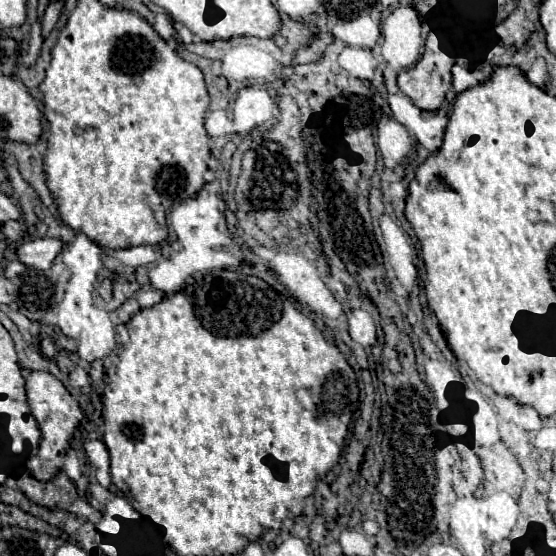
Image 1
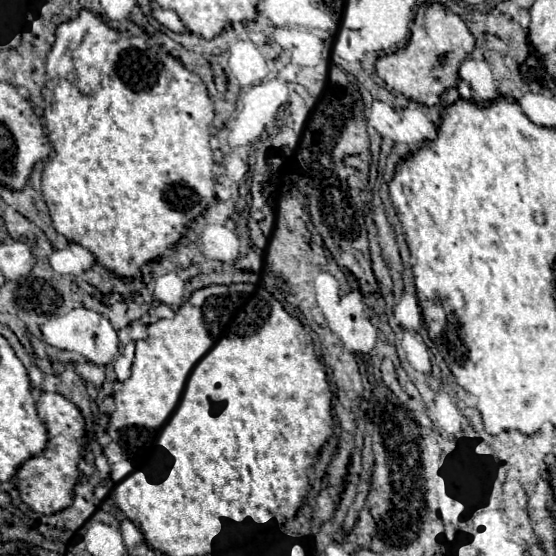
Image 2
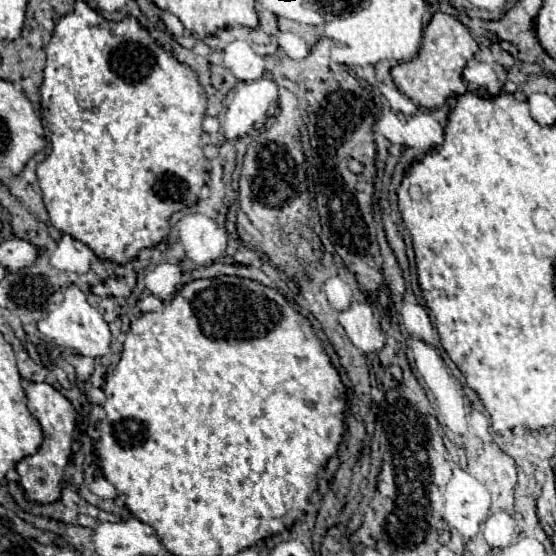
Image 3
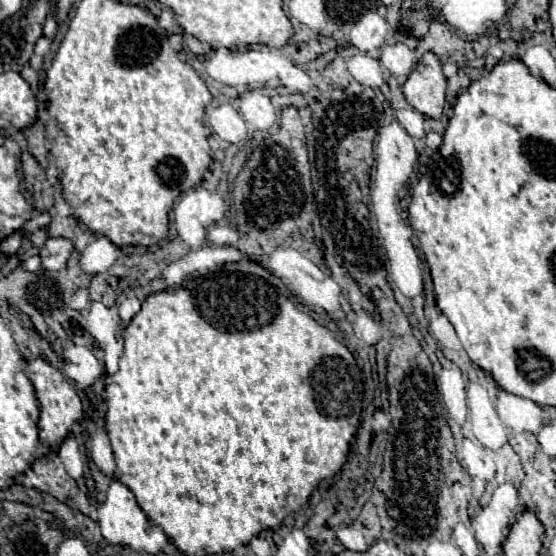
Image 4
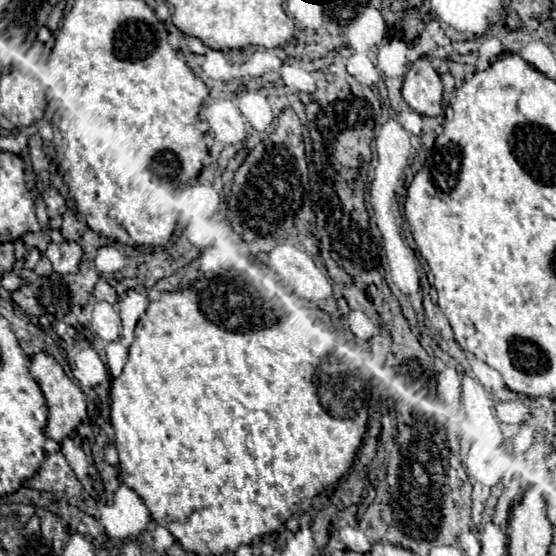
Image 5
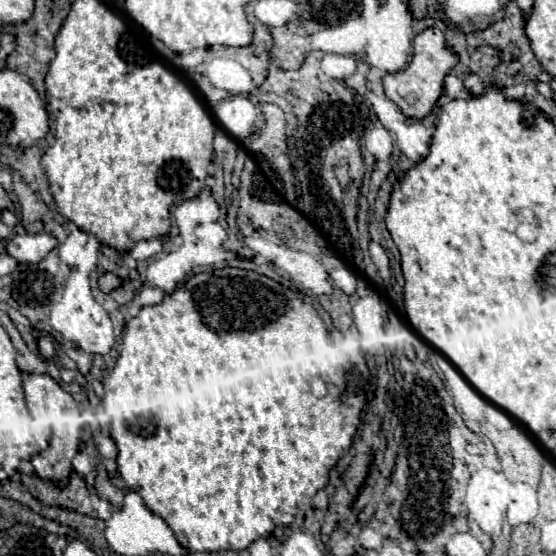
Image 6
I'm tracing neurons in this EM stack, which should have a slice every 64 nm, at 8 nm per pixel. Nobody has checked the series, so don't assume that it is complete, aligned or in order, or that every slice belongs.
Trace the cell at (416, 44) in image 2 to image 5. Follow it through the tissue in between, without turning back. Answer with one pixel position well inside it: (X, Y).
(422, 87)

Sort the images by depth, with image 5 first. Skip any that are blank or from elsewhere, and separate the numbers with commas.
5, 4, 1, 6, 3, 2

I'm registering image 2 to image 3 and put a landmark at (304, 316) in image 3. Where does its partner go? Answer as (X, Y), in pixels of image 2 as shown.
(293, 310)

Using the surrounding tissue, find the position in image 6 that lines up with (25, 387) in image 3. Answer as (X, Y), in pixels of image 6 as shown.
(24, 384)

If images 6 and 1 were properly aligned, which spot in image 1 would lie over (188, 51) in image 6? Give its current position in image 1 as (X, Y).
(209, 35)

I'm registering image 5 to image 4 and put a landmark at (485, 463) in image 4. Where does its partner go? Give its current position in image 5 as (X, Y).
(492, 464)

